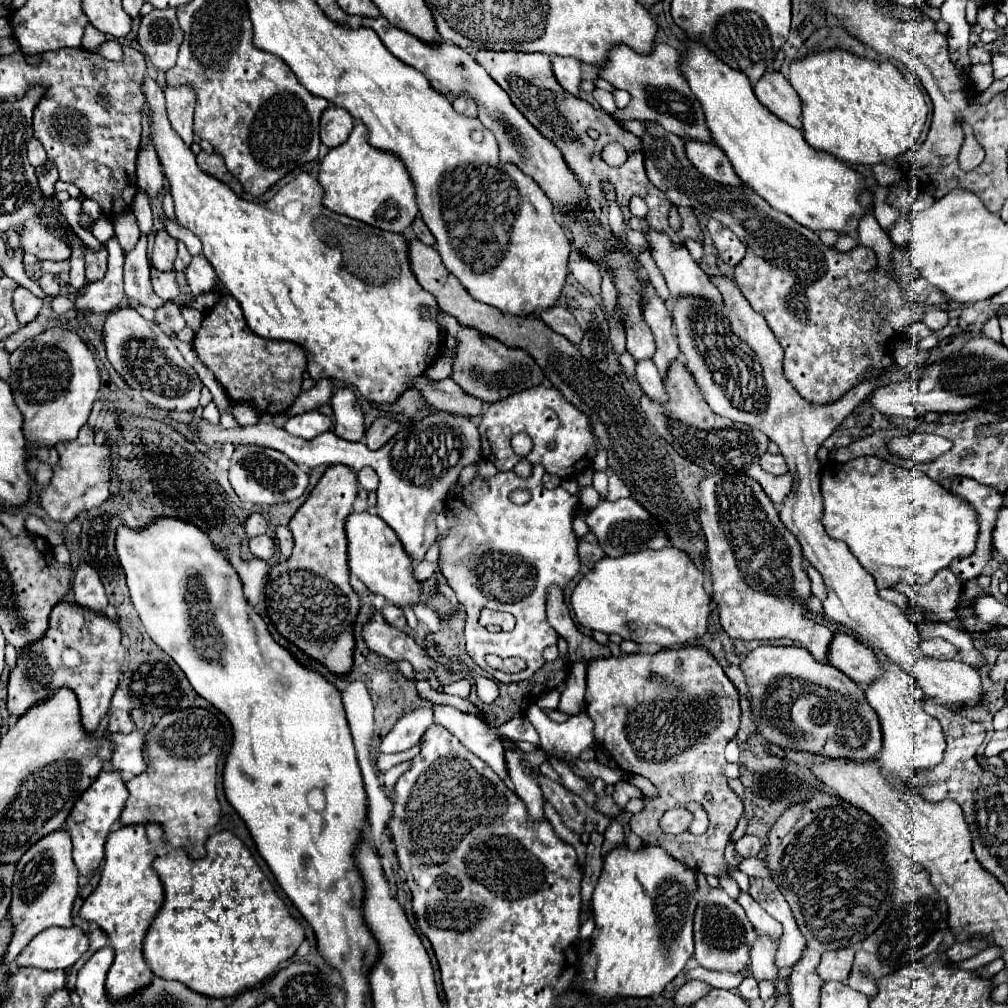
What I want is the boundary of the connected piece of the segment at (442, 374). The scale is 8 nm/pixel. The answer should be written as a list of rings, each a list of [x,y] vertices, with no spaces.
[[[450,350],[448,354],[444,354],[442,358],[438,358],[428,370],[426,370],[426,376],[428,380],[436,382],[436,380],[444,380],[452,374],[452,362],[454,362],[454,352]]]

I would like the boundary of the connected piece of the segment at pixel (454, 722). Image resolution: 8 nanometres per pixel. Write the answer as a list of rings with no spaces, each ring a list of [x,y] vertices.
[[[434,706],[434,722],[450,730],[470,752],[480,756],[504,782],[508,782],[506,762],[504,762],[504,746],[498,738],[498,728],[480,720],[478,716],[470,716],[452,706]]]

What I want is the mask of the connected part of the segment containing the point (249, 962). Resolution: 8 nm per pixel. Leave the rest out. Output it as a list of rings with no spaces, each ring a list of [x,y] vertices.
[[[228,830],[208,838],[204,858],[190,860],[184,850],[170,850],[152,868],[164,884],[164,904],[142,944],[154,976],[182,982],[208,998],[230,998],[268,978],[304,940],[304,928],[290,916],[250,850]]]

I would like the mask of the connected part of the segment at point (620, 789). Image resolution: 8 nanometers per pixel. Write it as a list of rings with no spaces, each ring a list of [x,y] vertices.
[[[618,782],[612,796],[614,796],[616,804],[628,804],[628,800],[632,800],[632,798],[642,798],[642,792],[636,786],[632,786],[630,782]]]

